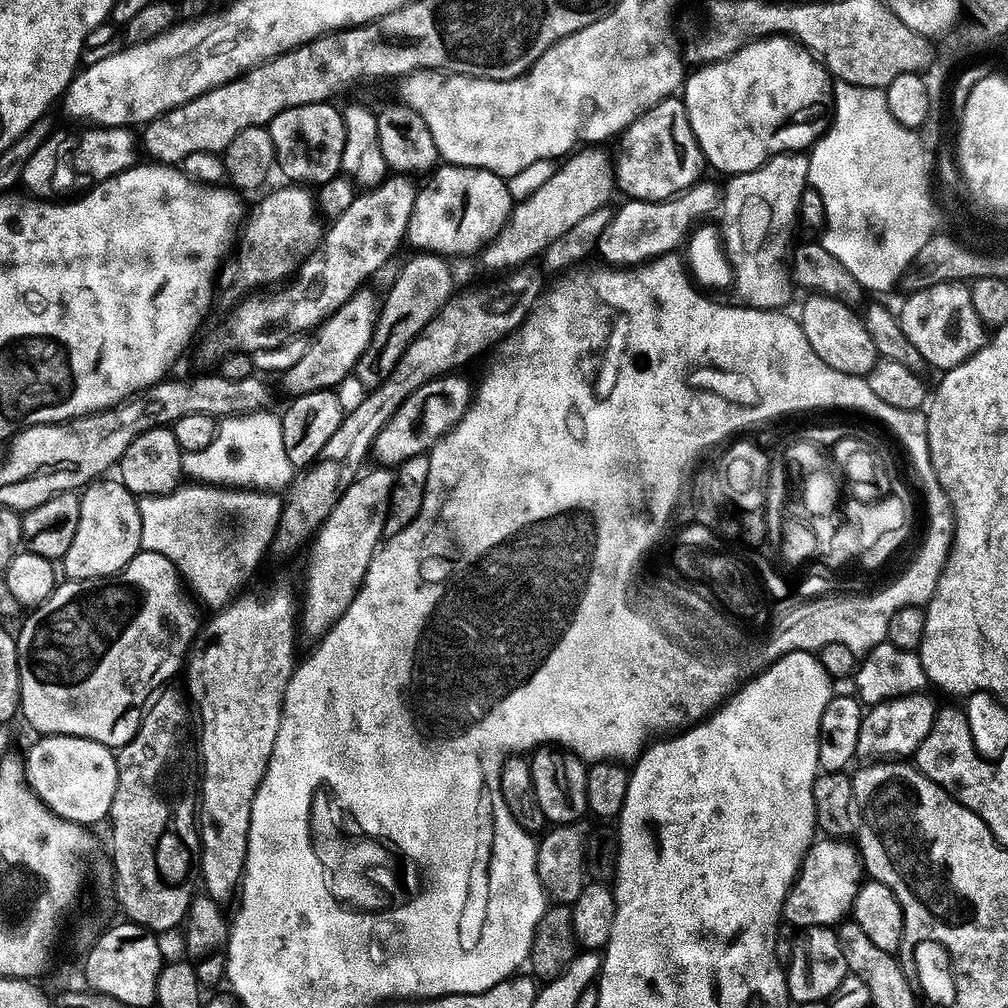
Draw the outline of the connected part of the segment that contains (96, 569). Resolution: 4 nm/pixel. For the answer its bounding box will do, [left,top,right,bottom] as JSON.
[62,478,142,581]

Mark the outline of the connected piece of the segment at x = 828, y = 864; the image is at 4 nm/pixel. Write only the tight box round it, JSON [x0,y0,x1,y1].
[783,839,862,930]

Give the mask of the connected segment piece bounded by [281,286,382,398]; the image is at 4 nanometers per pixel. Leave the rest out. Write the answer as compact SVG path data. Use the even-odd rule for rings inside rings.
M368 286L358 289L333 316L329 316L323 324L319 325L314 332L316 337L312 341L310 339L307 341L302 358L283 371L282 382L291 393L291 397L295 398L310 392L335 389L337 387L335 384L342 383L347 376L351 377L355 373L356 364L362 358L366 346L370 346L370 338L376 329L376 321L380 319L382 304L378 298L376 301L376 296L370 289L371 287Z

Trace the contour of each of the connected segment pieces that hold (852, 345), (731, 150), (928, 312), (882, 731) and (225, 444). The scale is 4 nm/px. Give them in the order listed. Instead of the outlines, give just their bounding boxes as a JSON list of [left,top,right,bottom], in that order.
[[798,294,878,377],[682,36,834,174],[898,283,986,370],[856,694,937,766],[181,410,294,490]]

